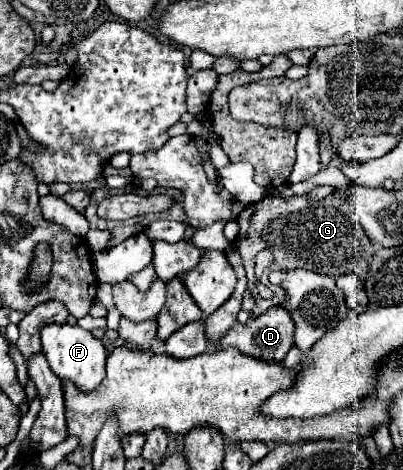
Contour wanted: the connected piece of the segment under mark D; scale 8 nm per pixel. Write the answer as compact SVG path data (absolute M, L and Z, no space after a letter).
M273 306L265 314L249 318L245 324L235 322L231 332L223 336L219 350L235 346L255 358L283 360L293 346L293 334L295 326L289 312L281 306Z

